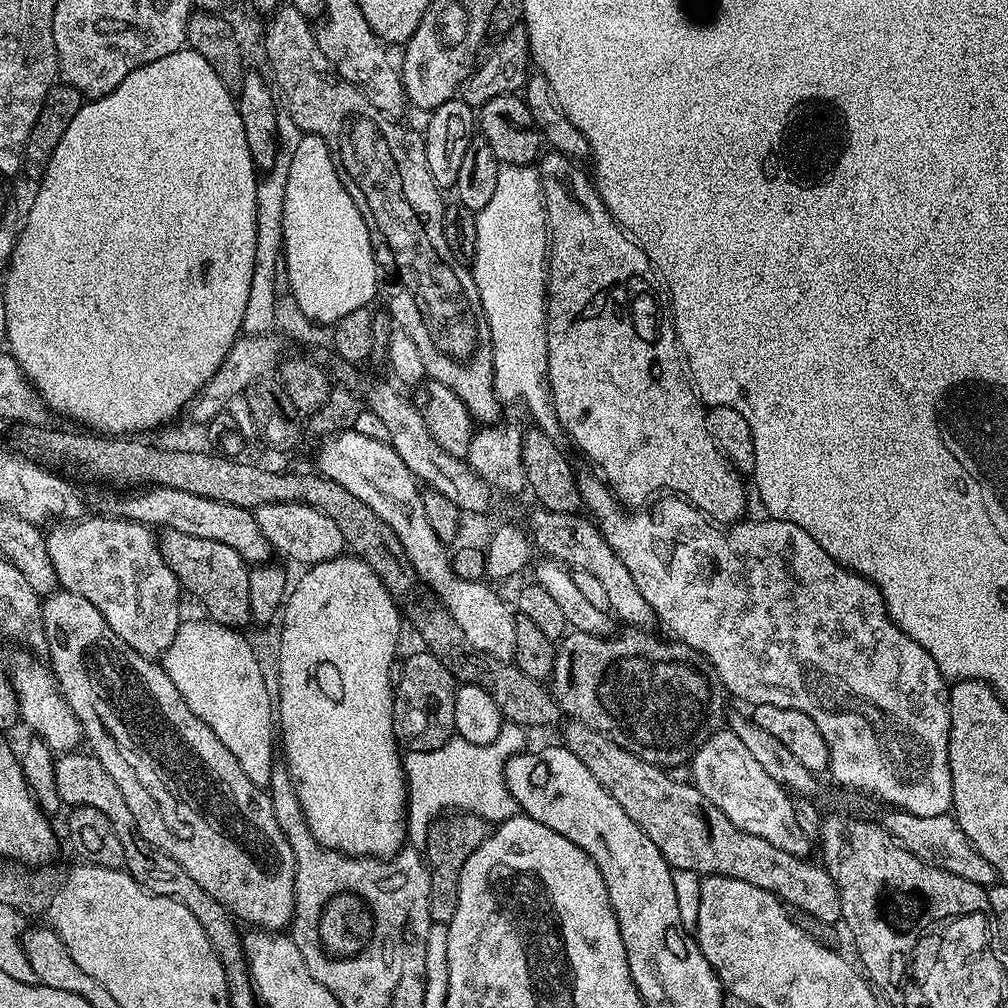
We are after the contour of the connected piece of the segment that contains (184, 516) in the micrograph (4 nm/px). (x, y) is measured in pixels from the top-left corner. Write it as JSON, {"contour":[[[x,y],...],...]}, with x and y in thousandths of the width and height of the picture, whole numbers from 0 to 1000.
{"contour":[[[107,482],[100,484],[103,485],[91,496],[92,502],[96,504],[94,507],[100,512],[131,516],[134,520],[154,522],[168,528],[192,530],[192,534],[208,534],[212,538],[228,542],[228,546],[236,546],[238,553],[250,562],[263,559],[267,555],[266,551],[271,551],[270,540],[264,530],[260,530],[253,511],[247,505],[193,492],[176,484],[147,482],[130,490],[120,490]]]}

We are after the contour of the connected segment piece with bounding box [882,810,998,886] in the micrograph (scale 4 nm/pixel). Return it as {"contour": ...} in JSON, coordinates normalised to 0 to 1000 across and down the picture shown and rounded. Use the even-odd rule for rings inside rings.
{"contour":[[[881,804],[875,811],[877,822],[892,835],[896,841],[903,843],[912,853],[919,857],[926,857],[928,861],[938,863],[942,867],[950,867],[950,871],[958,871],[962,875],[973,879],[983,879],[989,876],[990,870],[986,859],[970,847],[968,840],[961,835],[958,827],[948,817],[948,811],[928,810],[919,812],[911,808],[903,808],[896,804]]]}

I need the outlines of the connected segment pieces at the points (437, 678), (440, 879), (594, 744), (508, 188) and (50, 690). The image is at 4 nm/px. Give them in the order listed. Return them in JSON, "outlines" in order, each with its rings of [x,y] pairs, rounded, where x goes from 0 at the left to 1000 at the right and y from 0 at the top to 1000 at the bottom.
{"outlines":[[[[425,645],[413,647],[401,659],[401,664],[396,664],[395,674],[391,679],[389,688],[389,723],[393,729],[393,737],[398,743],[405,746],[422,746],[423,744],[435,744],[438,739],[449,733],[452,726],[451,720],[451,690],[454,684],[454,676],[448,672],[445,660]]],[[[468,806],[444,808],[434,813],[425,823],[425,840],[423,856],[427,867],[427,907],[429,916],[445,917],[450,911],[450,903],[454,903],[454,881],[458,859],[462,859],[462,851],[482,835],[486,824],[485,814],[471,810]]],[[[569,713],[563,715],[560,722],[559,741],[563,742],[589,772],[599,781],[629,812],[629,815],[653,839],[659,848],[659,854],[667,861],[685,863],[698,869],[719,869],[744,875],[764,887],[768,887],[779,898],[789,903],[800,903],[815,915],[832,918],[833,888],[827,871],[823,871],[820,861],[813,856],[805,857],[802,851],[780,847],[772,839],[764,839],[760,831],[740,827],[732,823],[708,796],[704,796],[692,785],[689,778],[675,774],[666,774],[664,767],[652,758],[641,756],[625,744],[613,740],[601,728],[581,720]]],[[[504,173],[497,174],[496,183],[490,185],[490,193],[487,194],[486,200],[477,210],[471,211],[472,216],[472,253],[466,262],[468,279],[472,285],[472,291],[476,297],[476,308],[480,312],[480,318],[484,320],[484,330],[488,340],[488,358],[490,359],[490,387],[492,388],[493,397],[504,401],[521,401],[524,404],[526,412],[532,416],[531,424],[535,428],[545,431],[553,428],[552,409],[548,406],[546,400],[546,386],[542,378],[544,372],[544,326],[542,324],[542,271],[544,268],[544,239],[538,236],[538,230],[528,226],[528,210],[524,206],[512,206],[512,198],[508,195],[508,179]]],[[[24,645],[16,646],[18,647],[12,651],[12,660],[7,660],[6,666],[18,692],[22,718],[33,722],[36,725],[35,729],[47,737],[53,747],[63,748],[68,744],[78,743],[81,738],[79,713],[71,707],[69,700],[63,694],[55,671],[45,658],[42,660],[36,656],[38,654],[35,650]]]]}

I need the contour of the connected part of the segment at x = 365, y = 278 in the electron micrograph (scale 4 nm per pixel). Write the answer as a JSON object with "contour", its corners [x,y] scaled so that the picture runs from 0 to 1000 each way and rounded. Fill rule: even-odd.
{"contour":[[[299,134],[296,141],[296,149],[292,149],[290,160],[288,161],[288,174],[284,176],[284,204],[280,204],[280,228],[282,229],[282,249],[280,254],[281,265],[286,265],[286,278],[284,274],[284,286],[289,290],[294,298],[296,305],[304,312],[304,315],[311,320],[318,323],[333,323],[341,318],[343,312],[351,312],[351,308],[356,306],[365,306],[368,298],[375,294],[375,265],[373,263],[373,253],[369,250],[369,241],[367,240],[367,228],[363,228],[363,220],[359,216],[359,212],[355,208],[355,204],[351,204],[351,196],[347,196],[347,192],[343,188],[343,185],[338,181],[335,169],[329,160],[327,149],[323,145],[323,141],[319,141],[319,137]]]}

